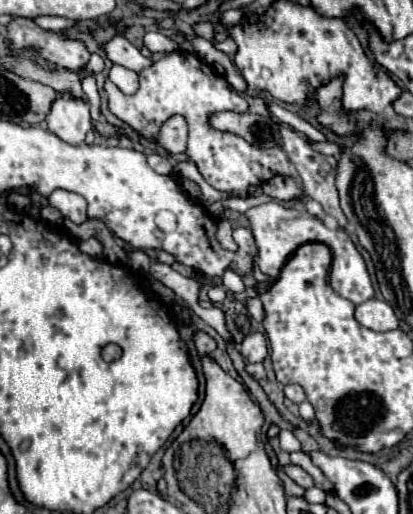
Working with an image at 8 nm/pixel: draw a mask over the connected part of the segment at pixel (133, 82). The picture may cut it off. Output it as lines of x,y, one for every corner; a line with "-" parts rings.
113,66
109,72
109,80
123,92
123,94
135,94
139,90
139,76
137,72
123,68
123,66

